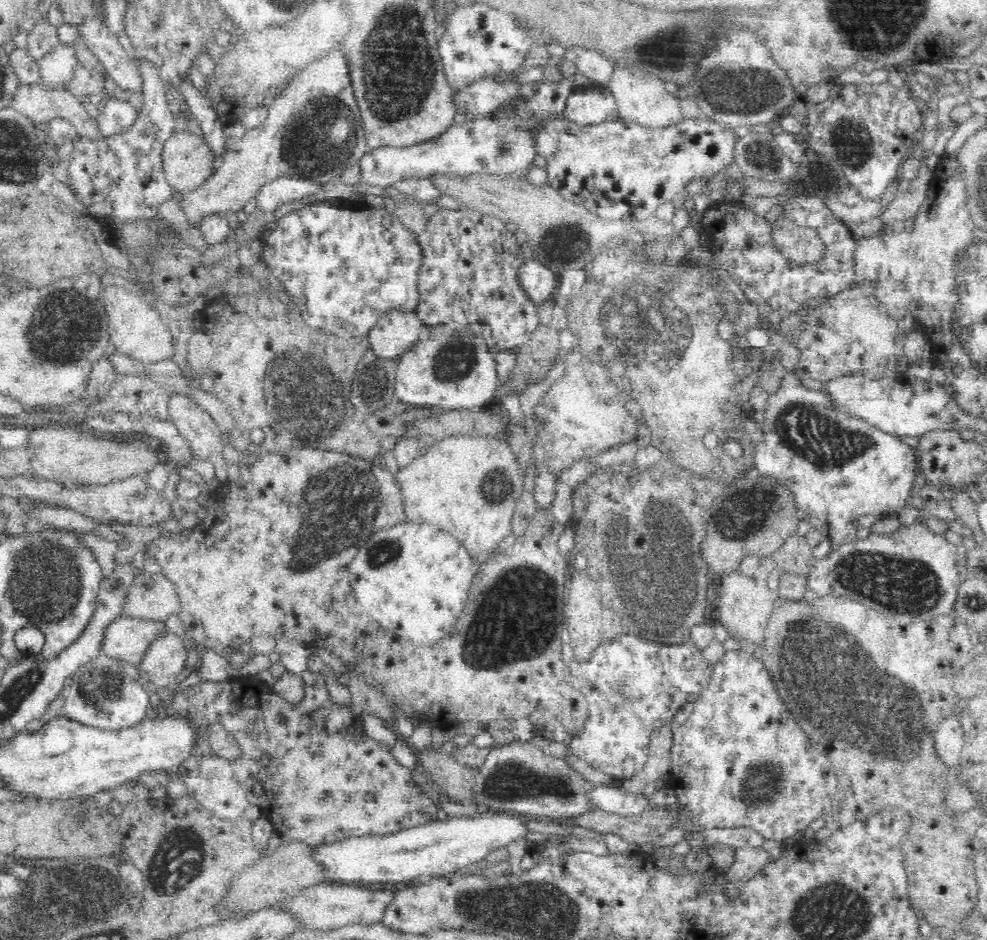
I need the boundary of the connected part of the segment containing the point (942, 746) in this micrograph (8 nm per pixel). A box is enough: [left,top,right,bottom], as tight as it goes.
[930,718,964,770]

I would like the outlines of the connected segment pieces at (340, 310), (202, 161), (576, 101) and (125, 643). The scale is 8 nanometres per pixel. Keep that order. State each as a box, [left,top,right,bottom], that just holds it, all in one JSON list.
[[253,204,421,338],[161,128,219,196],[564,81,619,126],[102,614,165,670]]

